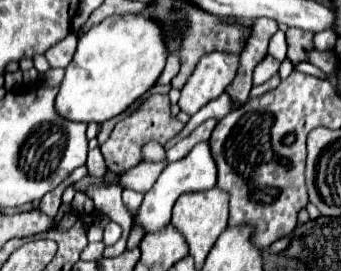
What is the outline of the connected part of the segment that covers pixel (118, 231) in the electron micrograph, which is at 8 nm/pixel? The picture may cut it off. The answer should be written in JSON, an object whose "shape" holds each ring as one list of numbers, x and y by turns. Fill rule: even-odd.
{"shape":[[109,222,109,224,105,226,103,244,105,244,105,246,113,246,113,244,121,238,121,234,123,234,123,228,121,228,121,226,117,226,117,222]]}

